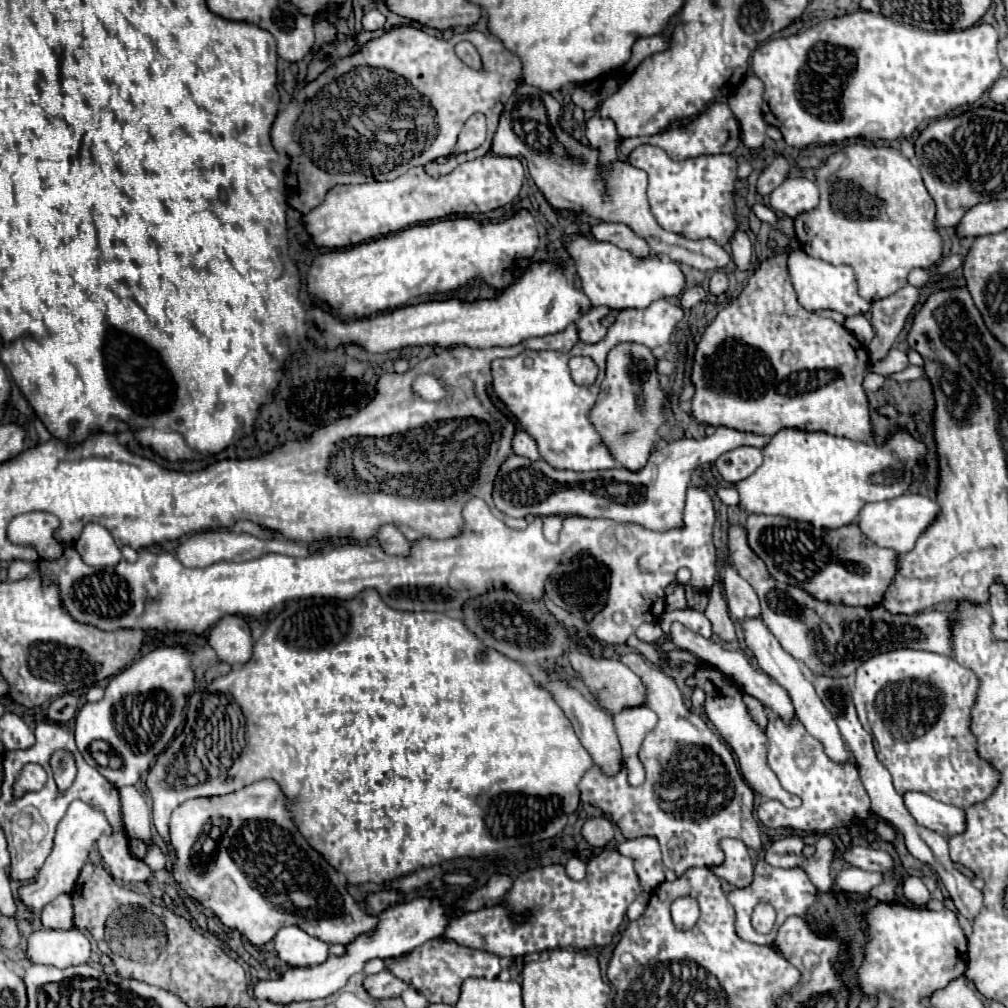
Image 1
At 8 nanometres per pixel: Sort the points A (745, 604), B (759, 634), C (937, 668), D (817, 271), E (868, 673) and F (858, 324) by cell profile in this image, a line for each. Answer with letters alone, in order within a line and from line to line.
A
B
C E
D
F

